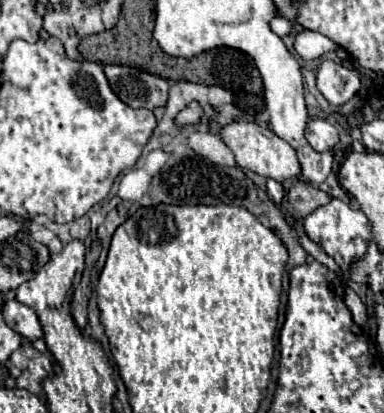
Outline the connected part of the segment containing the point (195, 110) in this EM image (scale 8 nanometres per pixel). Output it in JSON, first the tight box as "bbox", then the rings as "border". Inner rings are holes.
{"bbox":[177,102,201,124],"border":[[[191,102],[183,112],[179,112],[177,116],[177,122],[179,124],[193,124],[201,118],[201,106],[197,102]]]}

